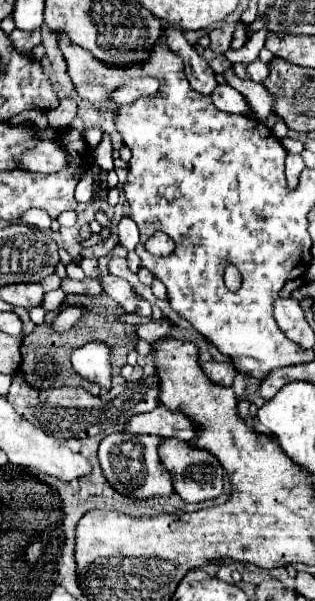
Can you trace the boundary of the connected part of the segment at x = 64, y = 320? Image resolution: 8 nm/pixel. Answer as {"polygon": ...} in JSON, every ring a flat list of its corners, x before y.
{"polygon":[[63,307,56,319,54,319,54,329,64,333,64,331,68,331,76,323,76,319,81,319,84,315,85,311,81,307]]}

